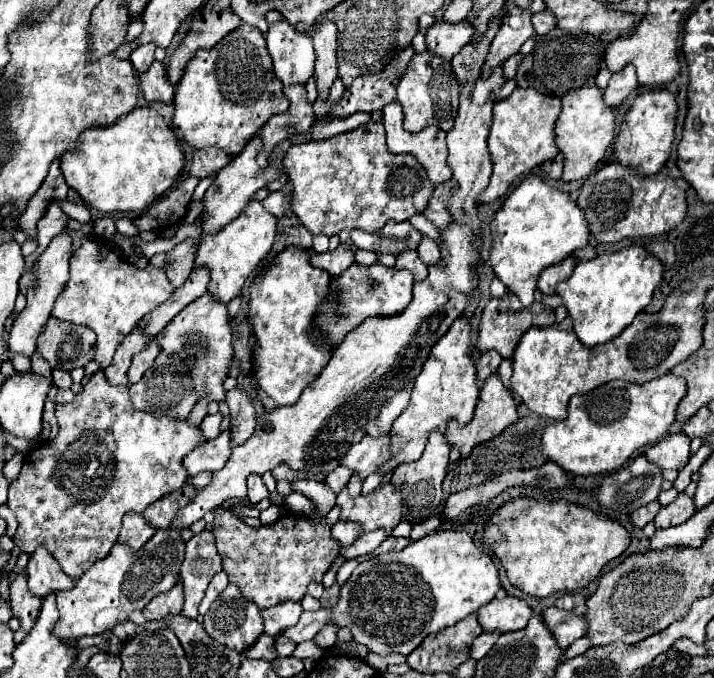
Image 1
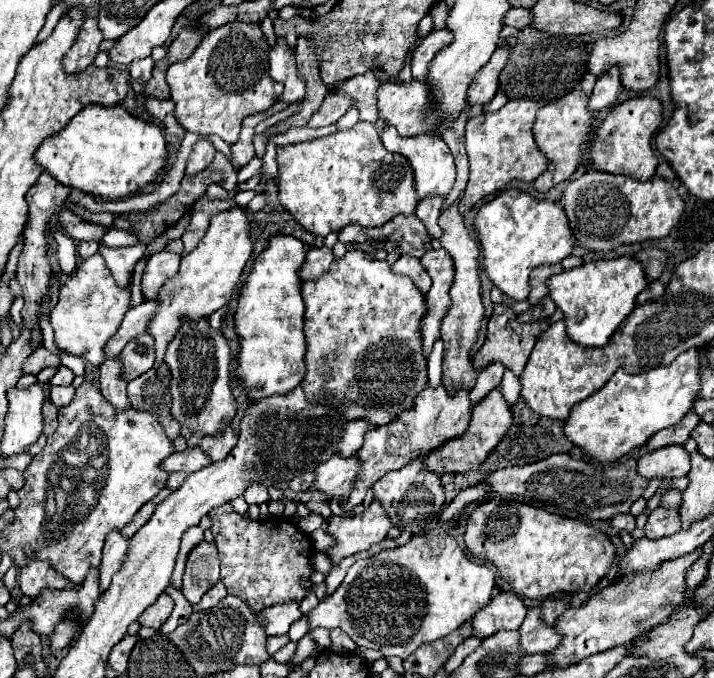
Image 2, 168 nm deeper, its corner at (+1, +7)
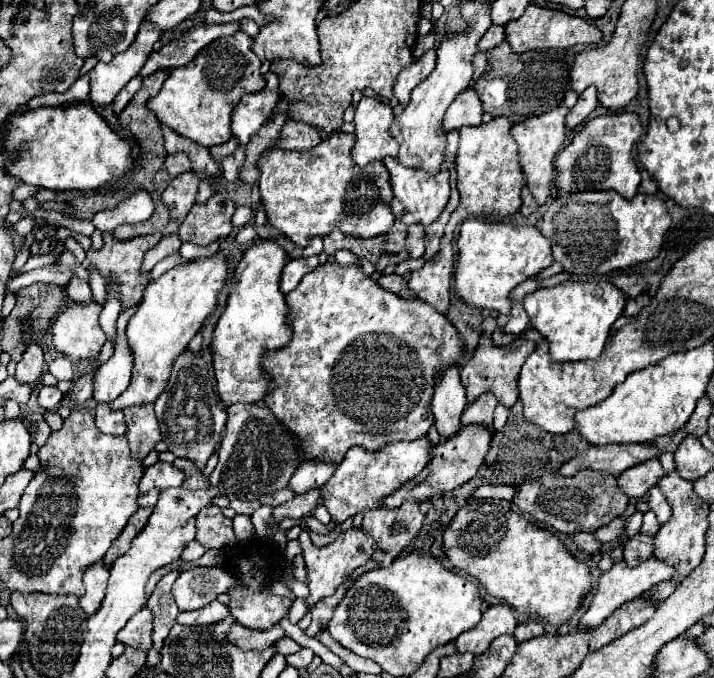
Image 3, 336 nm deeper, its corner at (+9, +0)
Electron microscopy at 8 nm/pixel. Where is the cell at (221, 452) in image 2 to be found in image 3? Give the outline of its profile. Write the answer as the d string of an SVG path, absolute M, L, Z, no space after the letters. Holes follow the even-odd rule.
M176 459L174 463L176 463L176 467L186 471L188 479L184 481L184 487L188 487L188 489L204 489L204 487L208 487L208 475L204 471L196 471L194 463L188 463L186 459Z

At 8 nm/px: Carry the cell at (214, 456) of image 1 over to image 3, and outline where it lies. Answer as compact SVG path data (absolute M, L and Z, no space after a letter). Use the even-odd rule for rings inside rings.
M158 461L156 465L146 467L144 477L140 479L140 491L146 493L146 491L150 491L152 487L158 487L158 489L178 487L178 485L184 483L184 479L186 479L186 475L184 475L182 469L174 467L172 463Z

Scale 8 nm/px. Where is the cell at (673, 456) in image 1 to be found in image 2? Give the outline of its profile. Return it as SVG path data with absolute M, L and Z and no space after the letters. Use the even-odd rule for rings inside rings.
M668 446L648 452L638 458L638 474L646 480L686 476L690 468L690 454L684 446Z

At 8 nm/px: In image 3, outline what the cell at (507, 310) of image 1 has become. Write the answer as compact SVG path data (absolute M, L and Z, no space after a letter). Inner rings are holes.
M482 335L472 359L460 369L460 377L462 377L462 385L466 389L468 403L472 403L480 393L490 391L490 393L496 395L496 399L500 403L504 403L506 407L512 407L518 399L518 373L520 373L520 367L524 365L528 355L534 351L534 347L536 347L536 343L528 341L528 339L516 339L510 345L498 347L498 345L494 345L492 335Z

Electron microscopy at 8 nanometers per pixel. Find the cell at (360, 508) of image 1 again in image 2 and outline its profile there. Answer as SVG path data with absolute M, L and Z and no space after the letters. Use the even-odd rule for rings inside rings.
M376 500L360 516L354 516L354 518L332 516L326 526L326 532L336 540L336 544L324 550L324 554L330 558L332 566L338 566L342 558L364 552L372 544L382 542L390 526L392 524L384 508L380 508Z

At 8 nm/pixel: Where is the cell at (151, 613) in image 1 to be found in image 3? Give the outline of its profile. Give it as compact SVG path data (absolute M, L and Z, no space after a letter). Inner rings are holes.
M144 607L136 615L132 615L132 619L116 635L116 639L130 647L138 647L146 651L152 645L152 627L154 627L154 615L148 607Z

